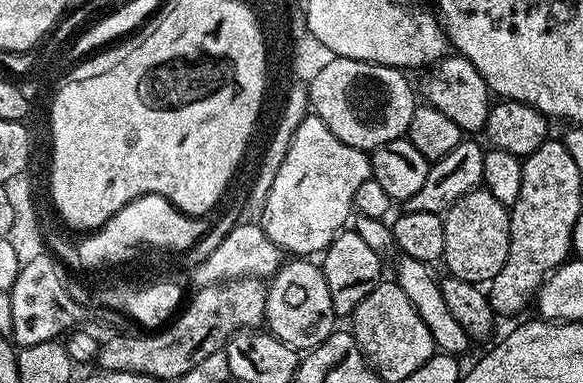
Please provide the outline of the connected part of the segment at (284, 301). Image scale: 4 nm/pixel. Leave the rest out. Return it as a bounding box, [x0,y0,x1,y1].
[264,259,338,351]

